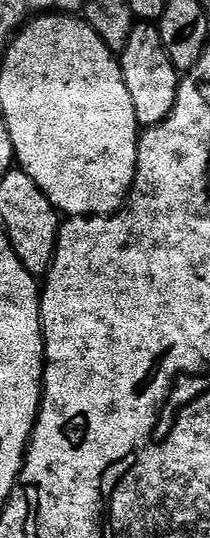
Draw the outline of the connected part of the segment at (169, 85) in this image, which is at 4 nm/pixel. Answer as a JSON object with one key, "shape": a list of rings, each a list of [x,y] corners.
{"shape":[[[153,23],[134,24],[131,39],[127,39],[127,47],[119,54],[119,60],[123,83],[131,94],[131,103],[135,103],[138,126],[148,127],[163,123],[163,119],[167,119],[167,115],[171,115],[175,107],[179,71],[171,63],[163,47],[160,28]]]}

